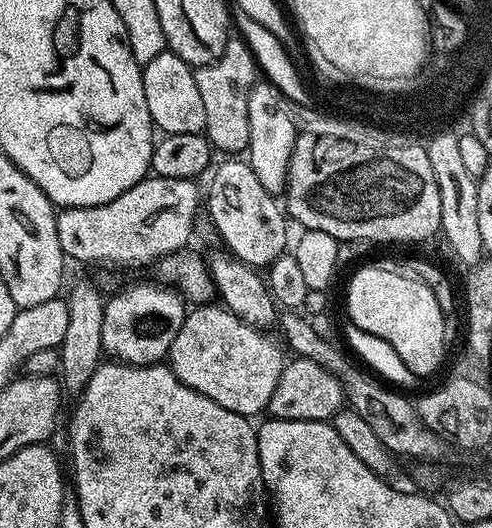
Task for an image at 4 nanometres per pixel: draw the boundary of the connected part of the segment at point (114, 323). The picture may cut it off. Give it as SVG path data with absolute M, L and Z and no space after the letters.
M139 282L106 299L101 344L108 359L125 362L128 366L154 366L170 355L171 345L177 340L177 332L181 332L189 306L178 290L166 284L158 285Z

